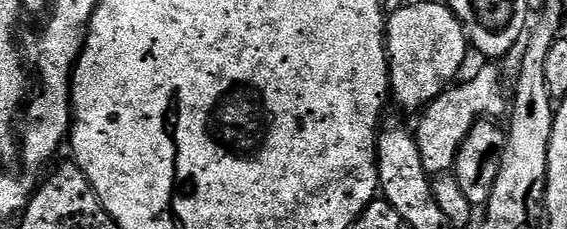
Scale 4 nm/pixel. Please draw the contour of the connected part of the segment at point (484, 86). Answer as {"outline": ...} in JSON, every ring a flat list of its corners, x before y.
{"outline":[[486,64,482,71,475,78,470,78,467,82,459,81,457,84,451,85,442,91,440,96,436,96,431,102,426,103,421,111,422,119,418,122,418,130,413,131,413,136,418,141,420,148,420,160,424,160,424,168,426,173,431,176,446,176,453,171,454,161,456,160,460,148,464,144,464,140,468,136,468,132,472,132,472,128,480,120,498,120,507,113,508,110,508,90,502,87,502,74,497,70,497,65]]}

